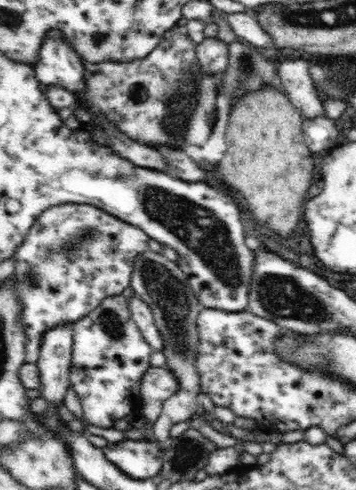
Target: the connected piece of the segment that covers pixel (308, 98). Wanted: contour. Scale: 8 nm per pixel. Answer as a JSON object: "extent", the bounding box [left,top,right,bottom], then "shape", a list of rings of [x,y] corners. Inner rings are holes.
{"extent":[279,57,326,119],"shape":[[[308,57],[292,58],[279,65],[282,89],[287,94],[292,104],[305,115],[307,119],[326,117],[323,100],[320,99],[307,62]]]}

